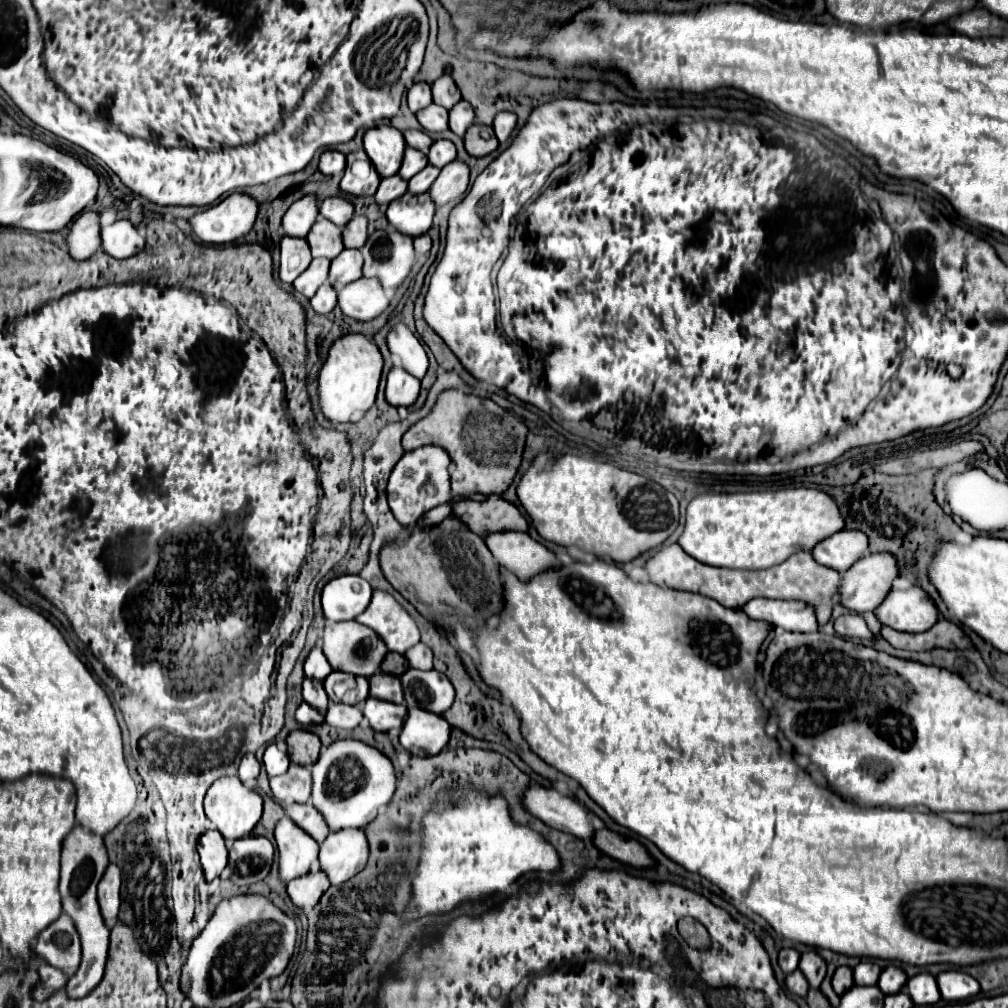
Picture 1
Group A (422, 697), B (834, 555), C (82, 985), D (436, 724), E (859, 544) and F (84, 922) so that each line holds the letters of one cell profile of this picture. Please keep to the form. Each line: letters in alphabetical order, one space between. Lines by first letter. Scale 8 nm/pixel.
A
B E
C F
D

